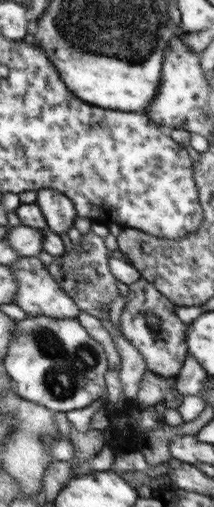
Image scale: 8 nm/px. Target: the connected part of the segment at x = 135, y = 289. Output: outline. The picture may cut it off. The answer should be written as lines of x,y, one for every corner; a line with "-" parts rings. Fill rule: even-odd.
139,278
135,283
128,285
126,303
120,316
120,332
128,339
139,353
144,357
147,369
163,378
175,378
179,376
180,369
186,360
188,347
186,344
187,324
183,323
176,315
177,304
167,299
151,282
-
154,313
160,319
160,331
157,337
149,329
146,315

